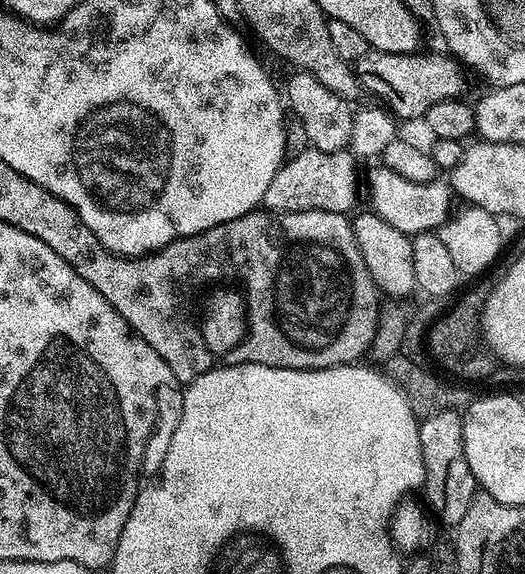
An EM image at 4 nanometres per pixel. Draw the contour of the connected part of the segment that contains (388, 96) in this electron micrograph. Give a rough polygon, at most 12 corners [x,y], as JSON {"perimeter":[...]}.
{"perimeter":[[430,50],[371,51],[359,85],[395,117],[459,99],[463,65]]}

